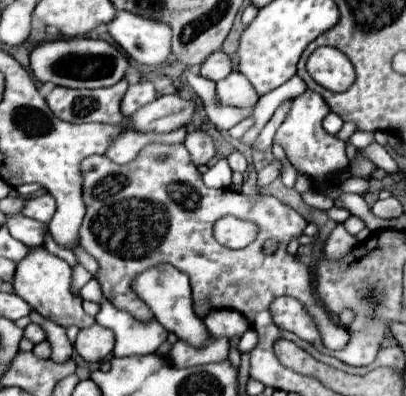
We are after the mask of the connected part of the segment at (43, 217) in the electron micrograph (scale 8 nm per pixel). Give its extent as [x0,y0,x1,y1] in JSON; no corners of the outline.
[22,195,56,223]

